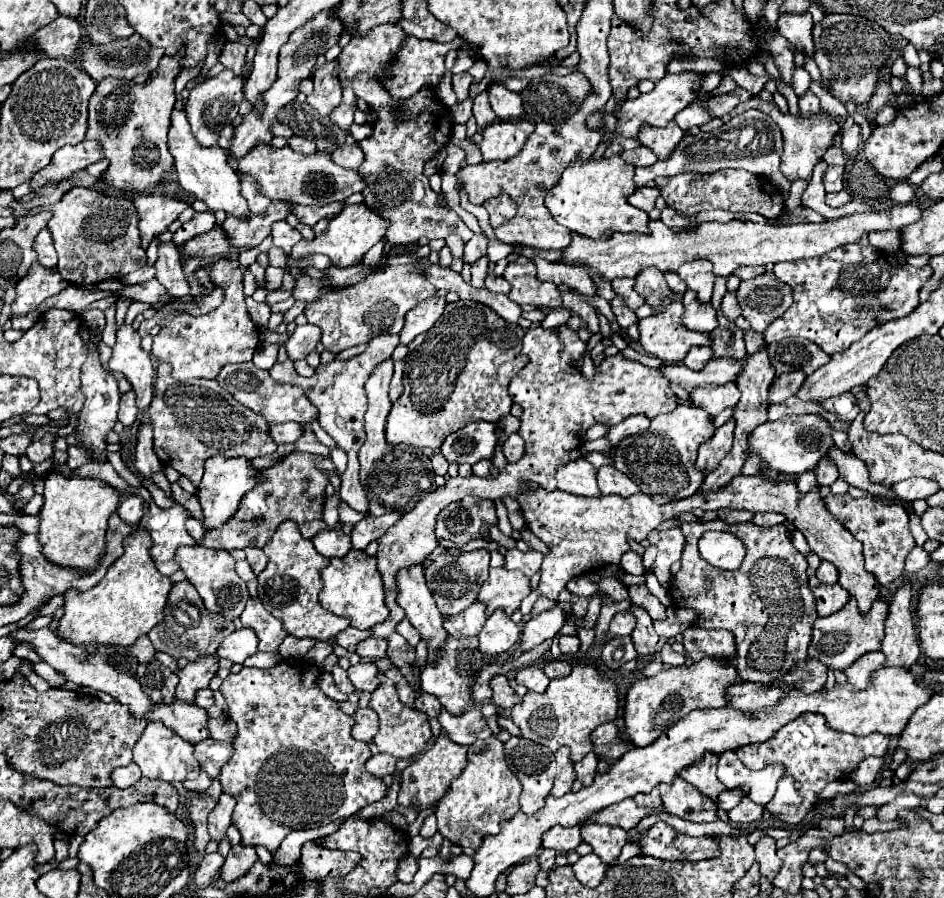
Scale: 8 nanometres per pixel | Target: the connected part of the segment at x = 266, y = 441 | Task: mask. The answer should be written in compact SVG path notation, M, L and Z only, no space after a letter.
M160 364L156 370L154 398L148 412L154 420L154 450L162 464L172 466L198 488L204 462L214 454L248 456L252 460L276 452L276 442L268 434L268 422L260 414L234 400L216 380L170 380L166 366Z

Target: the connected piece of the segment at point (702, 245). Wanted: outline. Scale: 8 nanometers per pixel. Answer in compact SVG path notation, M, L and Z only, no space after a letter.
M916 204L892 206L890 210L880 212L864 212L850 214L838 220L828 220L824 224L792 224L792 226L774 226L774 224L754 224L748 220L730 220L726 224L720 222L704 222L696 228L696 232L680 232L674 234L662 220L650 222L648 236L628 236L628 234L612 234L608 240L590 240L580 234L572 234L572 244L562 252L568 262L584 262L580 266L592 266L604 274L606 280L614 278L636 278L642 270L654 266L660 272L676 272L684 262L692 262L698 258L710 260L714 264L714 274L728 278L738 266L758 266L758 264L776 264L790 262L802 258L822 256L838 246L860 240L862 234L874 230L902 230L908 224L920 220L922 210Z

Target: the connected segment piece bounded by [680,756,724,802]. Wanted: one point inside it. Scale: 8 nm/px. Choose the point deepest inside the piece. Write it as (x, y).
(703, 776)

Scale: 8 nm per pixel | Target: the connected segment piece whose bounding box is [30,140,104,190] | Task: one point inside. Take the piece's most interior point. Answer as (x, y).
(68, 159)

